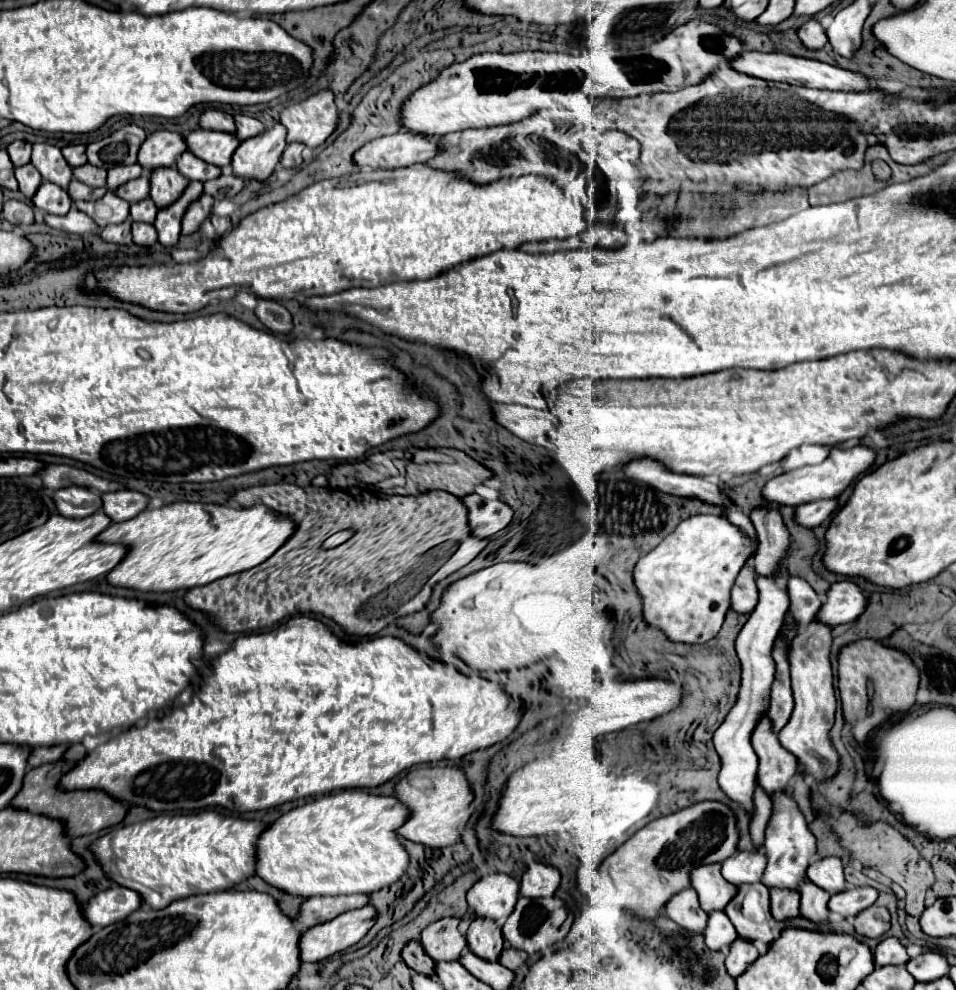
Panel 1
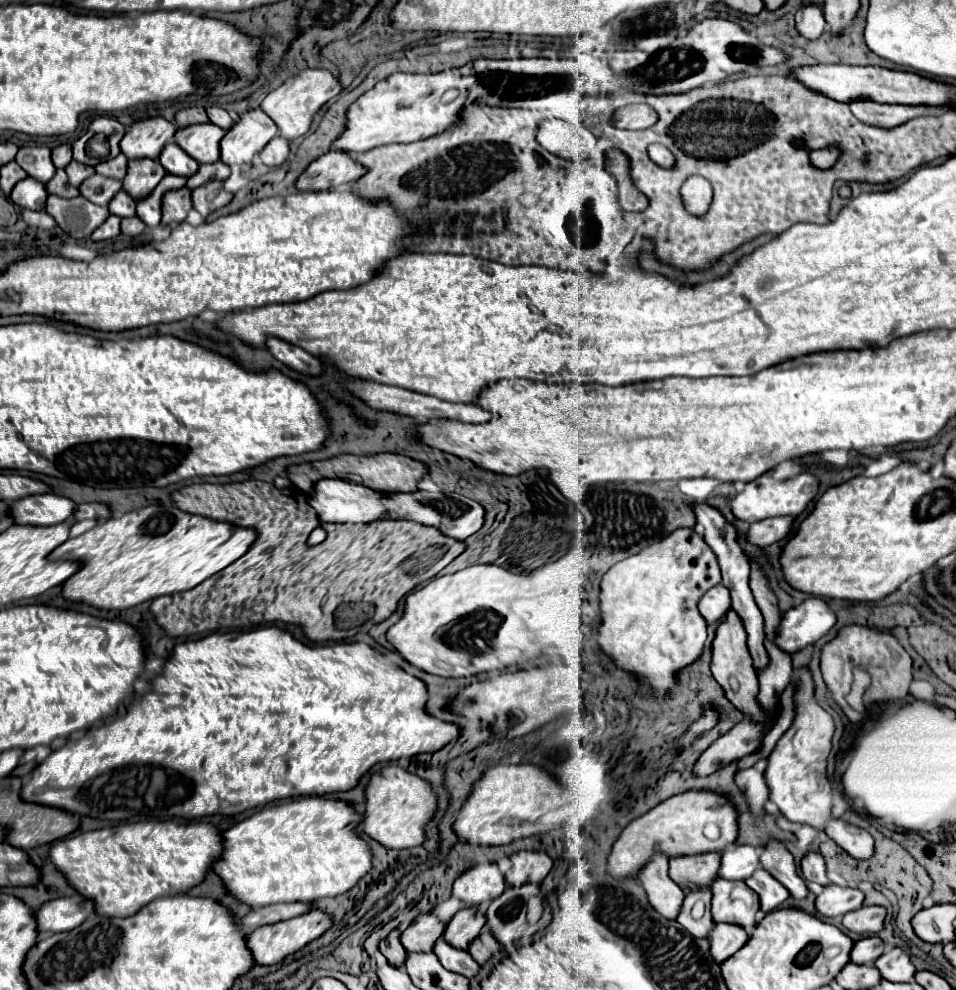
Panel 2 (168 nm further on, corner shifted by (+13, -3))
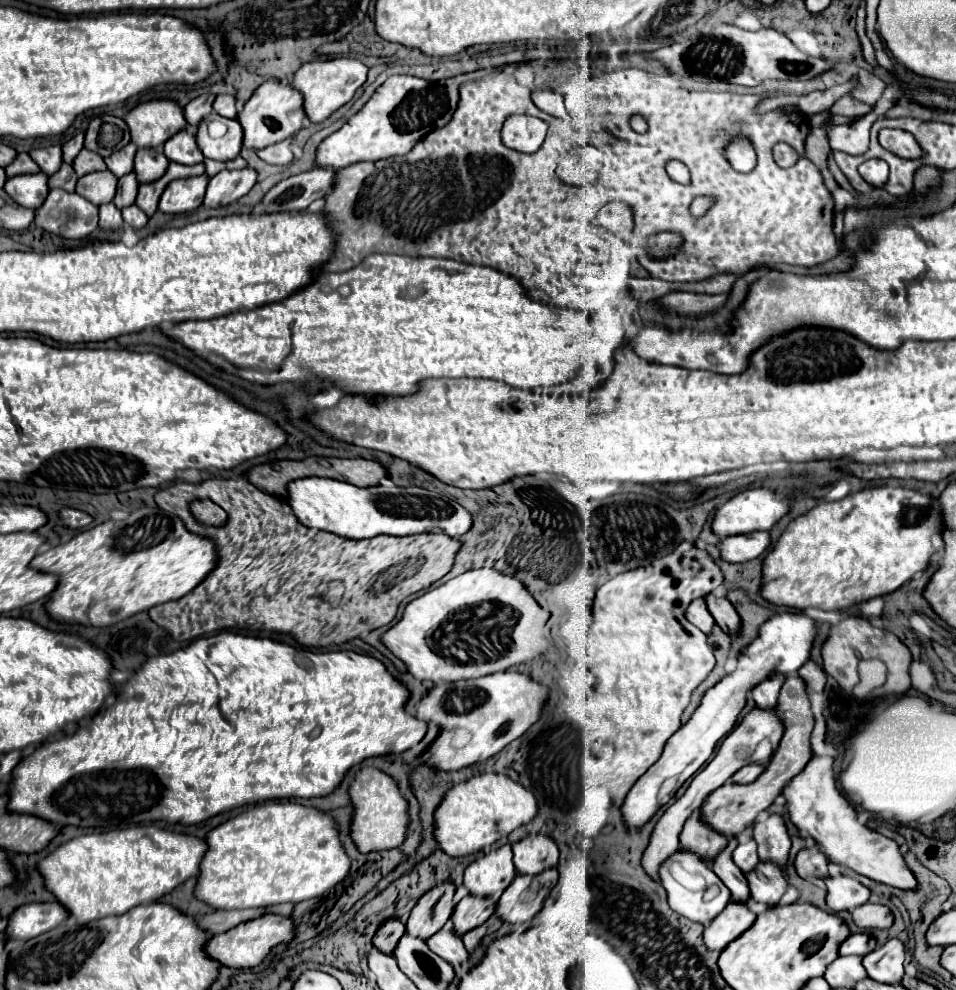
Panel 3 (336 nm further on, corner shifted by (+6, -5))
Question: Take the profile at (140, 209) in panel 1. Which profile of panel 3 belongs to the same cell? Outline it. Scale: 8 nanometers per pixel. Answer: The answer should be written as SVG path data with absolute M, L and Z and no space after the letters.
M128 173L124 177L120 177L118 181L118 191L116 191L116 197L114 197L114 203L116 207L128 207L136 201L136 195L138 195L138 179L136 179L136 173Z

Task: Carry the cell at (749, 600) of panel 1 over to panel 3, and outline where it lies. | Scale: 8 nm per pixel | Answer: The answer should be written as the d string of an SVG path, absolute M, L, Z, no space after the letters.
M694 599L692 603L690 603L690 607L686 609L686 619L694 625L694 627L698 627L700 631L704 631L706 635L712 631L712 627L714 627L714 619L712 619L712 615L708 613L708 609L704 607L704 599Z

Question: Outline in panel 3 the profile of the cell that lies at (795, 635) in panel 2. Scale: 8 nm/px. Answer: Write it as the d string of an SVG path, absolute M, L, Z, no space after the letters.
M780 613L760 627L760 635L740 653L736 669L704 693L700 707L666 741L662 757L634 783L622 805L622 819L626 827L638 829L646 825L656 815L656 811L664 807L676 795L676 791L704 765L704 761L712 755L716 743L724 735L728 735L736 725L736 719L746 705L746 691L750 691L752 687L756 687L760 681L764 681L774 673L782 675L796 673L808 661L814 635L816 635L816 621L810 619L808 615Z

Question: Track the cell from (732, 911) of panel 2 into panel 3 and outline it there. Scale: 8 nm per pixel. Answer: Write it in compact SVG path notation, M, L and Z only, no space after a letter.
M732 837L728 841L728 845L712 861L712 871L730 889L732 899L736 899L736 901L748 901L750 899L750 895L748 895L748 881L744 879L744 873L732 863L732 851L736 849L736 845L738 845L738 839Z

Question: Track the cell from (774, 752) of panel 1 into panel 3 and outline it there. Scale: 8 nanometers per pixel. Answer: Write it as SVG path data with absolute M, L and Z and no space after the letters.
M712 593L704 597L706 599L706 607L710 611L710 615L714 617L714 621L726 629L730 635L736 635L740 629L740 617L736 613L736 609L732 607L732 603L726 597L714 597Z

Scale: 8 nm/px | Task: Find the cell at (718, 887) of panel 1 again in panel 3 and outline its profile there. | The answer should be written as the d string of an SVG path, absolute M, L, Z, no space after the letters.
M698 809L684 825L680 833L680 847L688 847L690 851L700 851L708 861L712 861L722 847L726 847L728 837L714 831L704 819L702 811Z

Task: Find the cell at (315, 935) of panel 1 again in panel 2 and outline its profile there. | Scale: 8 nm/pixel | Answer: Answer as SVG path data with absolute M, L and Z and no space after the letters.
M315 909L313 913L305 913L301 917L293 917L277 925L265 925L261 929L255 929L251 935L247 935L247 945L251 947L251 953L259 965L275 965L281 963L287 955L293 955L299 949L303 949L307 943L323 937L331 927L333 927L333 917L325 911Z

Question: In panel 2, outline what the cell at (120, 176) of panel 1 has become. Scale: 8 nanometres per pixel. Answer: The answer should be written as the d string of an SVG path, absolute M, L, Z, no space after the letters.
M119 155L113 161L105 161L105 163L97 165L95 171L99 175L105 175L105 177L111 177L111 179L119 179L121 181L127 175L127 159L125 159L125 155Z

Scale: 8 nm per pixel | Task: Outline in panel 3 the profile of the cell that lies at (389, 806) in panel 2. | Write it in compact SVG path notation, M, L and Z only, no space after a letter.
M362 767L356 771L354 781L350 783L348 789L354 815L352 815L352 841L356 843L360 853L370 853L370 851L382 851L382 849L394 849L398 847L404 837L406 837L406 825L408 825L408 805L398 793L398 787L392 777L386 773L374 769L374 767Z

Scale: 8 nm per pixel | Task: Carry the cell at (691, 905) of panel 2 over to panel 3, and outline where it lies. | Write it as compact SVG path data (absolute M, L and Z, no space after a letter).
M680 849L676 853L672 853L658 869L658 877L662 887L668 891L668 903L670 907L690 919L696 921L700 925L708 925L728 903L730 899L730 891L728 887L724 887L724 883L718 879L718 875L708 867L708 861L692 851Z

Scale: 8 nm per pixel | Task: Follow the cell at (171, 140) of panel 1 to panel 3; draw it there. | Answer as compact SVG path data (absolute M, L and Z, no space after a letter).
M152 99L136 105L126 115L126 123L130 127L132 141L138 147L156 149L160 149L166 139L170 139L188 125L182 107L170 99Z

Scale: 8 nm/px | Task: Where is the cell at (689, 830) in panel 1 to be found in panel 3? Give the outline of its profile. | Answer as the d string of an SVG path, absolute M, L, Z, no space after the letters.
M798 675L786 677L786 681L780 689L776 715L786 715L786 717L780 717L780 721L784 725L784 735L780 739L778 749L772 753L770 763L766 765L764 773L756 779L756 783L750 783L750 785L734 785L734 783L728 785L726 783L720 789L716 789L702 805L704 819L708 819L708 823L712 823L712 827L716 827L716 831L724 831L724 835L736 837L748 827L748 823L754 823L756 817L774 803L774 799L806 767L806 763L812 757L810 735L814 729L814 715L810 709L810 699L808 699L802 677L798 677Z

